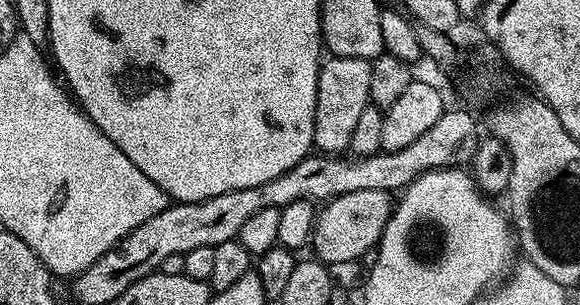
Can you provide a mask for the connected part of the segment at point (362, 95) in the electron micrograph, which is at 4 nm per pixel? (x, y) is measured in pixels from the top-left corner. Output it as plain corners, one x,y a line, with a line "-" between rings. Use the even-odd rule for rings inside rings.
331,56
320,63
317,78
314,142
314,147
320,153
343,154
350,149
353,130
357,130
361,110
365,110
365,106
371,103
369,94
371,65
370,60
345,58
344,56

